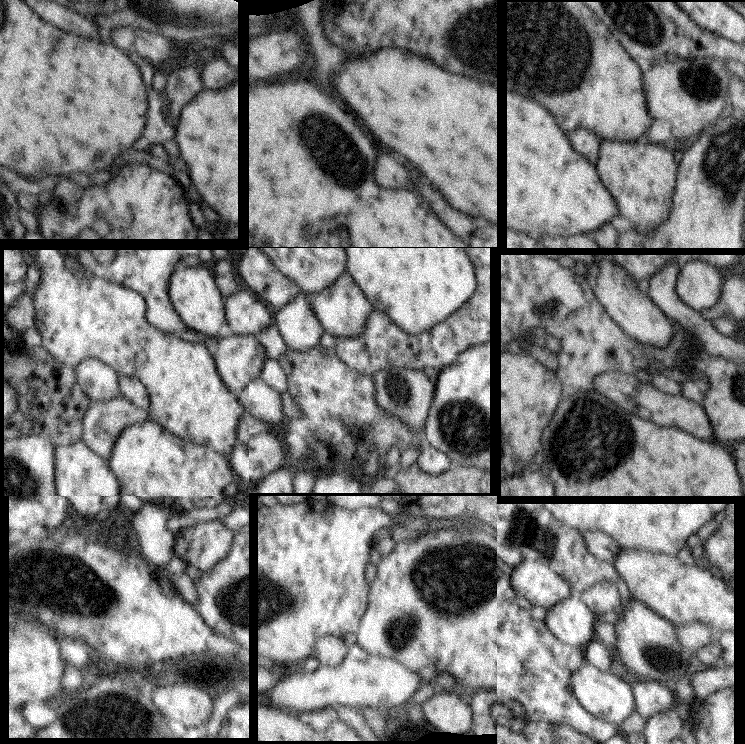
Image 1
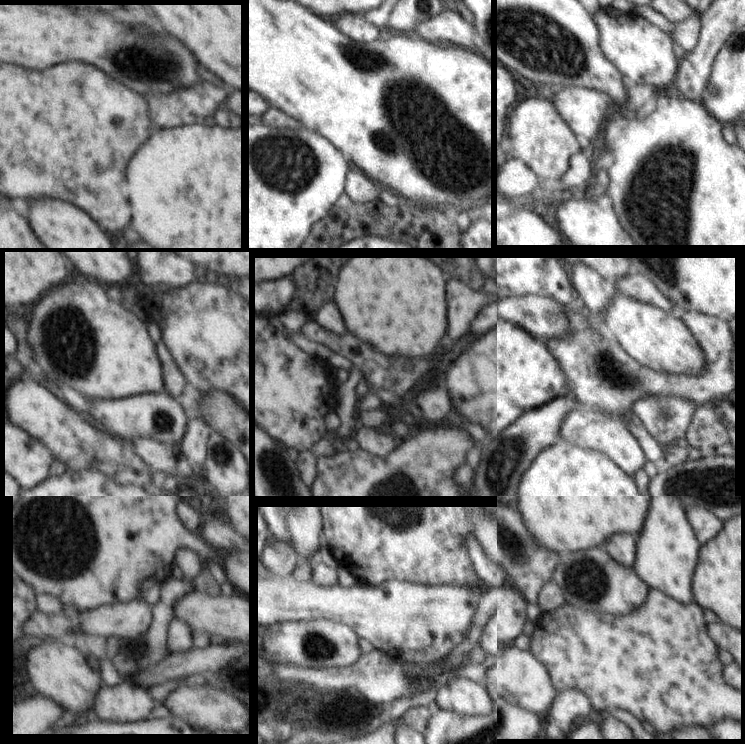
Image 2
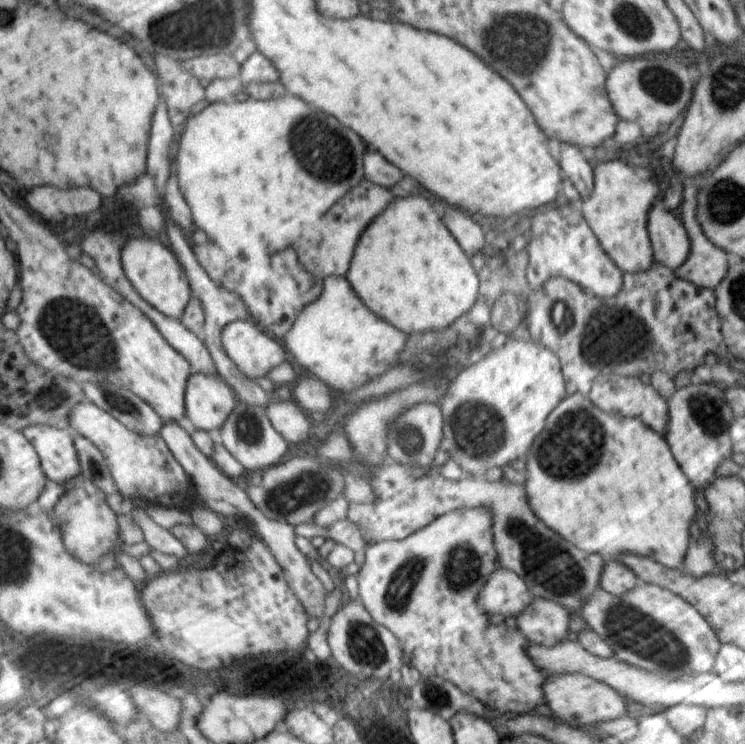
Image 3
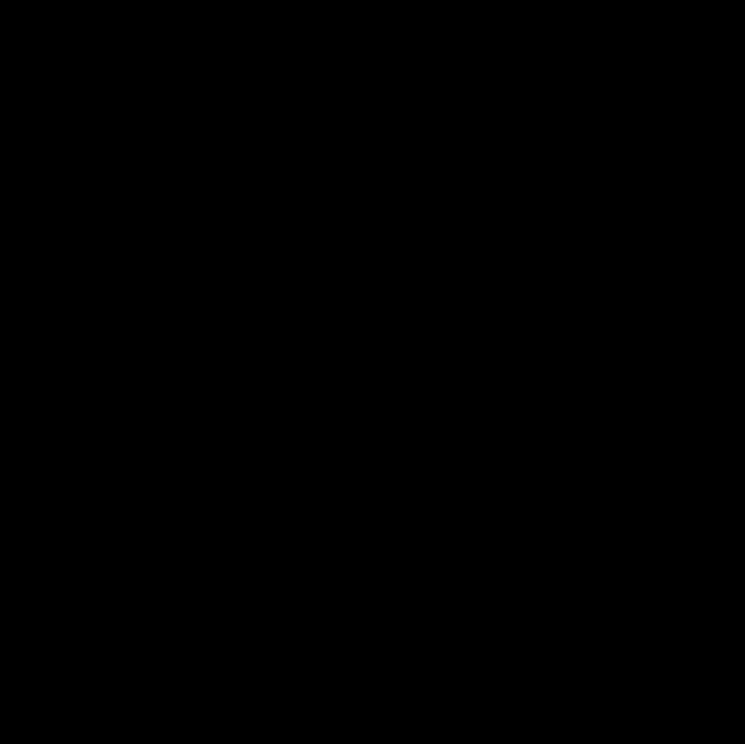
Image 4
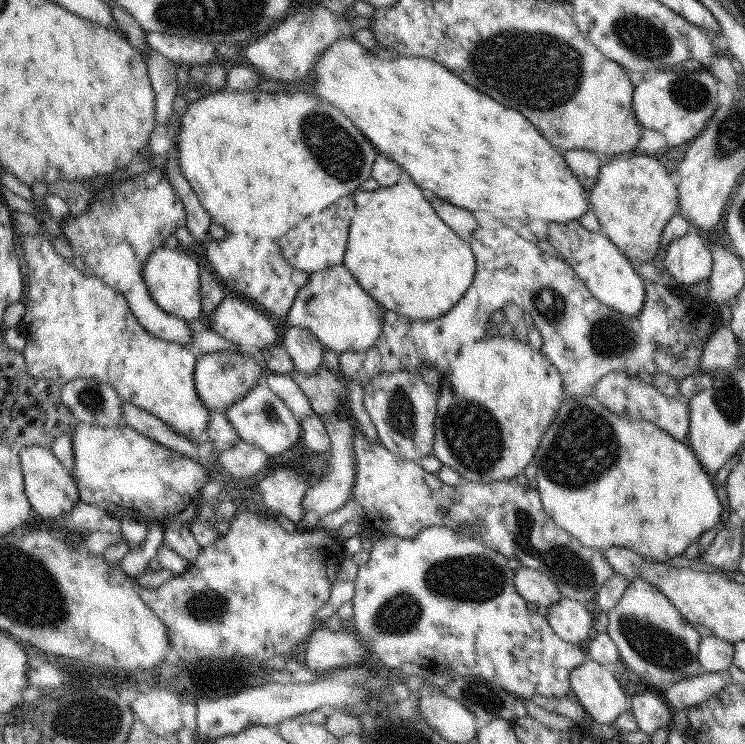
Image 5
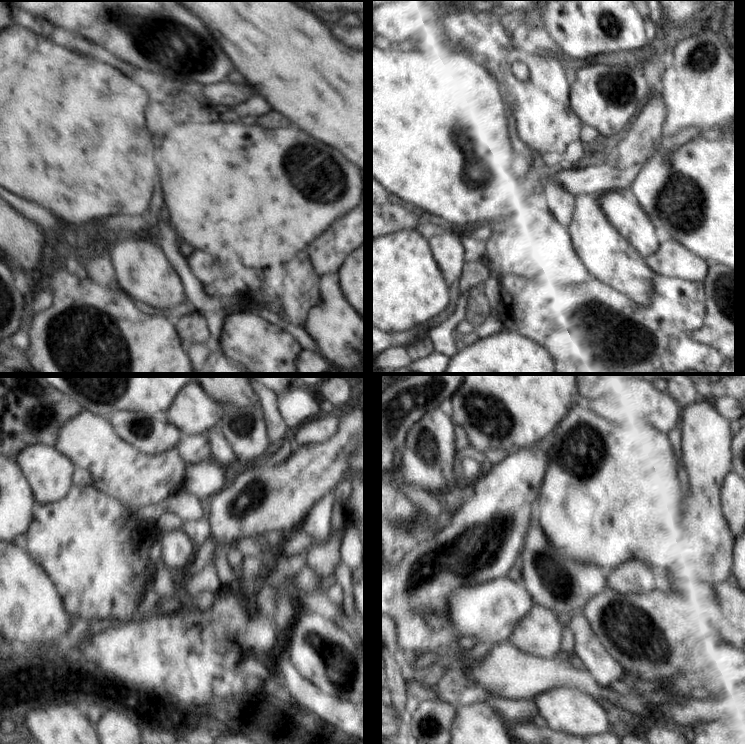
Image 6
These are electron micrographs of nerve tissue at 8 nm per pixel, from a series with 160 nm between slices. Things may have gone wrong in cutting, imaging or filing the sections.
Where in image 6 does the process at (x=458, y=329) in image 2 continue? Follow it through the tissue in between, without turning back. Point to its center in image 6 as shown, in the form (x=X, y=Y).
(x=447, y=248)

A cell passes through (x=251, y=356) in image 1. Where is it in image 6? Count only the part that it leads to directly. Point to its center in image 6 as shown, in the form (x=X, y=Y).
(x=193, y=410)

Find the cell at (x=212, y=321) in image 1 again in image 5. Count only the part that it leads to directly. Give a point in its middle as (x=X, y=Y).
(x=174, y=281)

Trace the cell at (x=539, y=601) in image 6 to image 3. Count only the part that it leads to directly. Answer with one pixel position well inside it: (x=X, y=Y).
(x=406, y=505)

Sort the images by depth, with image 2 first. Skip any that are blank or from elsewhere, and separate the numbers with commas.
2, 6, 3, 5, 1

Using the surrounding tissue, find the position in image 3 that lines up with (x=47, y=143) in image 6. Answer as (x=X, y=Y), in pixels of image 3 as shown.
(x=62, y=128)

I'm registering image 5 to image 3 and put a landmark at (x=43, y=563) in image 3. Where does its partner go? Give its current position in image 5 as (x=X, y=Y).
(x=32, y=578)

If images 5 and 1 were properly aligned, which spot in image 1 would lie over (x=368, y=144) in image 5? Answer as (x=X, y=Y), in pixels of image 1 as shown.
(x=365, y=143)

